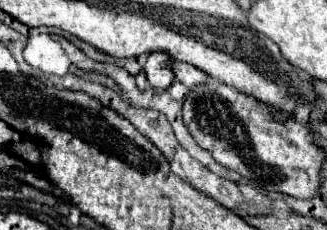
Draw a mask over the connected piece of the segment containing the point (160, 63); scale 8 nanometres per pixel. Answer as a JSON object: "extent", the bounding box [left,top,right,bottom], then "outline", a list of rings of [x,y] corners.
{"extent":[144,52,174,90],"outline":[[[152,52],[148,56],[148,62],[144,66],[144,72],[148,76],[148,82],[152,88],[166,90],[174,82],[174,72],[172,72],[172,56],[168,52]]]}

